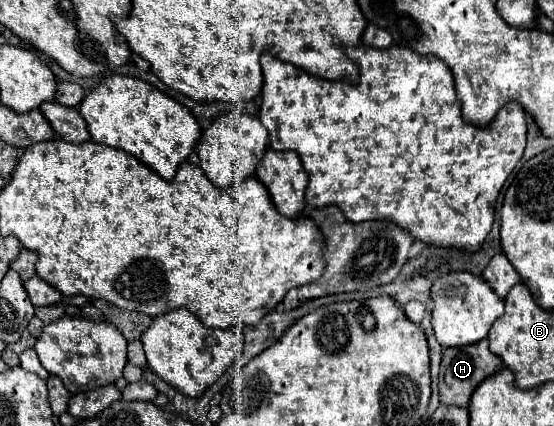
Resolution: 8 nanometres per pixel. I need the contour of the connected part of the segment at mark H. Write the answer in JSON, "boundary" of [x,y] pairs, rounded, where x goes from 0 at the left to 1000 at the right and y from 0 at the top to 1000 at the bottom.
{"boundary":[[[870,796],[870,800],[856,805],[856,810],[841,810],[841,815],[805,819],[805,829],[798,838],[798,857],[794,857],[794,880],[798,880],[798,899],[801,899],[801,904],[794,904],[794,946],[823,951],[823,955],[845,955],[856,913],[877,885],[899,876],[906,862],[910,862],[906,843],[884,829],[881,796]]]}

